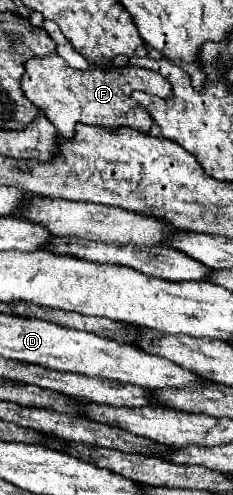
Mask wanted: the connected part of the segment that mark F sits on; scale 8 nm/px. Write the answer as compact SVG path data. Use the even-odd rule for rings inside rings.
M55 54L43 58L31 58L25 64L25 74L21 84L25 96L55 124L57 132L65 140L73 138L77 124L91 124L91 126L97 124L103 128L129 126L129 128L137 128L143 134L149 134L147 130L141 130L141 124L125 124L127 102L131 100L131 92L139 90L139 92L155 94L159 98L171 96L171 84L153 70L137 68L137 66L113 68L109 72L99 68L75 70L61 56Z

